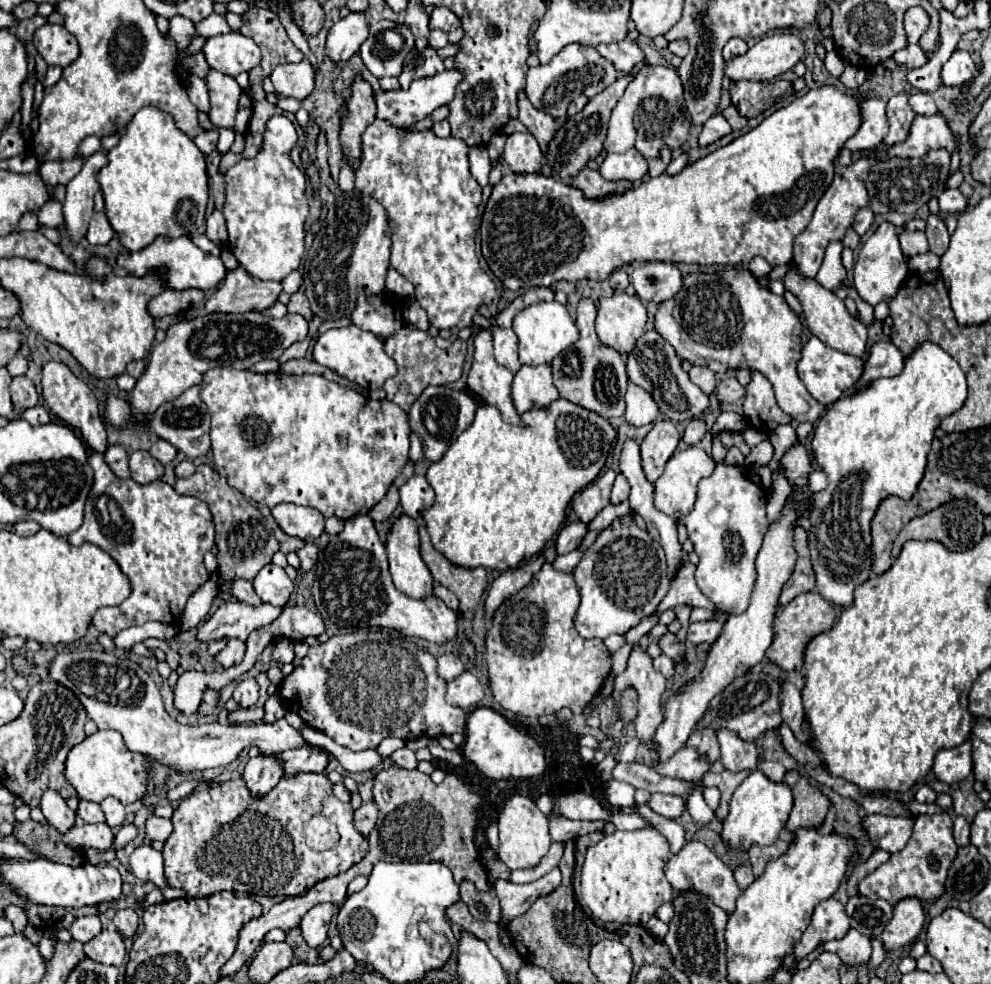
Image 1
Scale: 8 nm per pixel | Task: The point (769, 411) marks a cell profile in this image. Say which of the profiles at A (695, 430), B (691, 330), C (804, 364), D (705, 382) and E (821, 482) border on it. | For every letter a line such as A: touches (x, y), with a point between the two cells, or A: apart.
A: apart
B: touches (774, 394)
C: apart
D: apart
E: apart

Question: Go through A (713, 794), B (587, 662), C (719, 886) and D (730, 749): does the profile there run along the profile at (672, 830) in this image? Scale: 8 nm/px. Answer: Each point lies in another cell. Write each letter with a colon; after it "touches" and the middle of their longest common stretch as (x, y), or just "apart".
A: apart
B: apart
C: touches (680, 850)
D: apart

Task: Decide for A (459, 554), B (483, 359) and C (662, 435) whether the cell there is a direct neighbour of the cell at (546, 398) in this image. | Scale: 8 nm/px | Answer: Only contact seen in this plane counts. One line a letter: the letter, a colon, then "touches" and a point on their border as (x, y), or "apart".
A: touches (541, 408)
B: touches (511, 396)
C: apart

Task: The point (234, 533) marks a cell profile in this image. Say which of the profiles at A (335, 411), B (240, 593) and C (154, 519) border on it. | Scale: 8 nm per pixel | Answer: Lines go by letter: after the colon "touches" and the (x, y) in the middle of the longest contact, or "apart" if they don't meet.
A: touches (237, 489)
B: touches (242, 578)
C: touches (205, 504)

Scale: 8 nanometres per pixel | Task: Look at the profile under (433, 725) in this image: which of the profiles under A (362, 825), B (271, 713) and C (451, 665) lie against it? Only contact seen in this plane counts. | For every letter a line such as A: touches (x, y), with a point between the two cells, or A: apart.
A: apart
B: touches (282, 700)
C: touches (437, 672)

